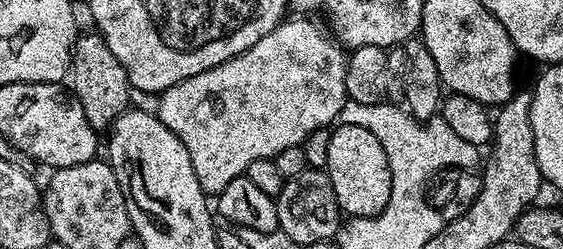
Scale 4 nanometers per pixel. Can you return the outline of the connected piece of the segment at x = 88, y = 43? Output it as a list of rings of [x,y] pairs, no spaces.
[[[94,30],[80,35],[75,41],[75,49],[71,52],[71,70],[69,73],[69,88],[81,102],[85,110],[85,118],[96,130],[110,129],[115,119],[128,111],[133,86],[127,81],[125,66],[117,62],[113,50],[105,42],[105,38]]]

